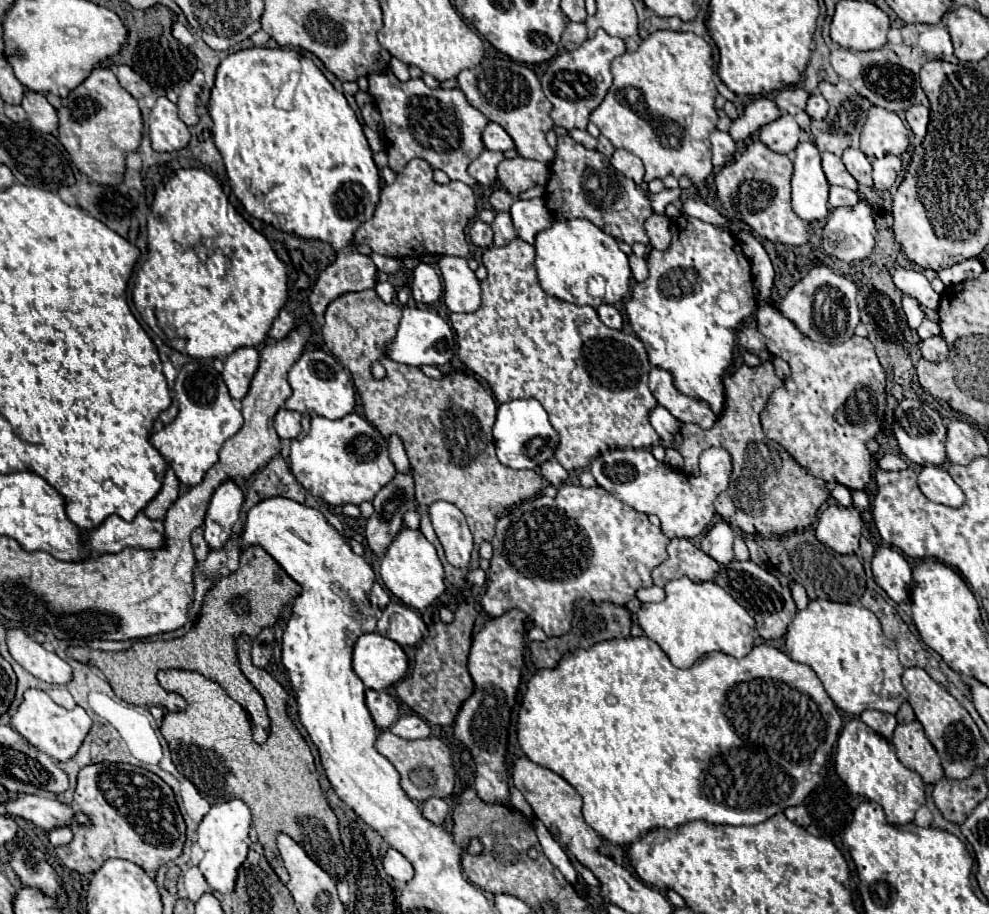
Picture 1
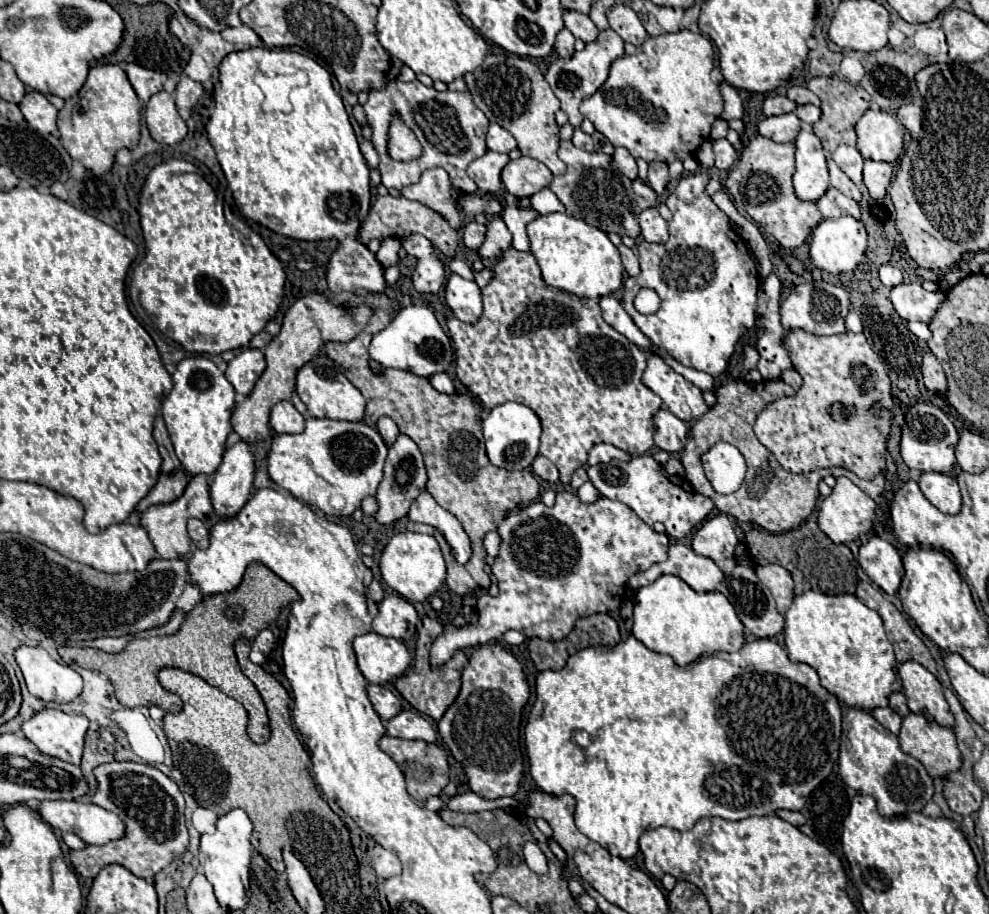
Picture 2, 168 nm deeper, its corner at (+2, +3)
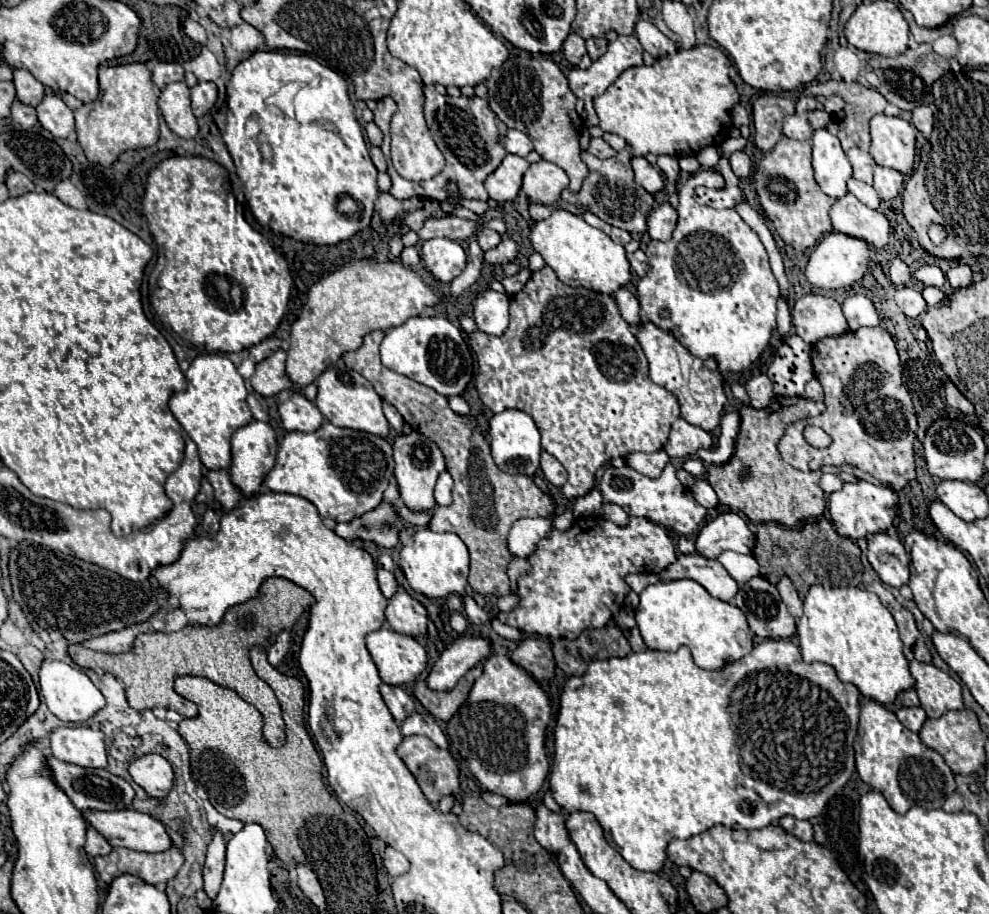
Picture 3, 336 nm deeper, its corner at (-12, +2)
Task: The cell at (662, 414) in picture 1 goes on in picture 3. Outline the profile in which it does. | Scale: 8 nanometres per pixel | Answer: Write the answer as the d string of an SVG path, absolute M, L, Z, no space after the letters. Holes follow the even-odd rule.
M678 419L670 431L664 451L672 459L682 459L682 457L692 457L700 447L710 449L712 445L714 445L714 437L708 431L694 427L684 419Z

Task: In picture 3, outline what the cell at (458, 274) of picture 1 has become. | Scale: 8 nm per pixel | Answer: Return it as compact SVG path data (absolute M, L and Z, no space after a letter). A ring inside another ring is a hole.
M482 291L474 303L474 319L480 331L500 337L508 327L508 303L504 293Z

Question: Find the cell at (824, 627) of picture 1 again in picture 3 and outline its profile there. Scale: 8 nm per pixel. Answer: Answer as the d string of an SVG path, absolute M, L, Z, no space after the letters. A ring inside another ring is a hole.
M812 585L804 597L804 615L796 621L796 627L802 659L806 663L822 661L832 665L842 681L854 683L868 699L888 705L900 691L914 685L894 617L866 589L824 589L822 585Z

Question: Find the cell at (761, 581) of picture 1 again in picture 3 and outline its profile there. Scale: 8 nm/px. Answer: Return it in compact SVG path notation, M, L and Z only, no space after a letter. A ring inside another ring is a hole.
M762 577L740 585L734 605L746 615L754 635L764 639L788 639L796 633L794 617L788 613L780 593Z

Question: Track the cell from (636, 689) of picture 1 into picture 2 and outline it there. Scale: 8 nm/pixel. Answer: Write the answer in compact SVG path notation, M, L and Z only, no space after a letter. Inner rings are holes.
M630 636L628 640L616 646L594 646L584 648L572 654L562 670L544 670L536 676L536 700L528 716L528 732L524 730L526 754L532 760L532 778L536 786L550 794L572 794L576 798L576 824L582 834L590 840L604 846L608 852L620 858L632 858L638 852L638 838L648 828L672 826L676 830L690 830L700 818L724 818L724 820L744 820L750 816L768 816L778 808L800 810L808 794L832 772L834 762L838 760L838 742L840 742L840 712L838 700L826 688L822 688L820 678L814 668L808 664L794 664L788 660L782 646L768 638L758 638L750 644L744 644L734 654L706 654L698 658L692 666L676 666L674 660L666 654L658 654L646 648L640 640ZM718 692L724 694L724 706L732 706L732 714L720 714L716 720L716 698Z

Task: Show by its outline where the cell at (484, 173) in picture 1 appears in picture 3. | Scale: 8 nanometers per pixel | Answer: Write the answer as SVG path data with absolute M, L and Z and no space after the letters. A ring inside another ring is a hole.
M506 155L500 167L486 179L486 191L492 201L504 203L512 201L520 187L522 187L522 175L528 171L530 163L520 155Z

